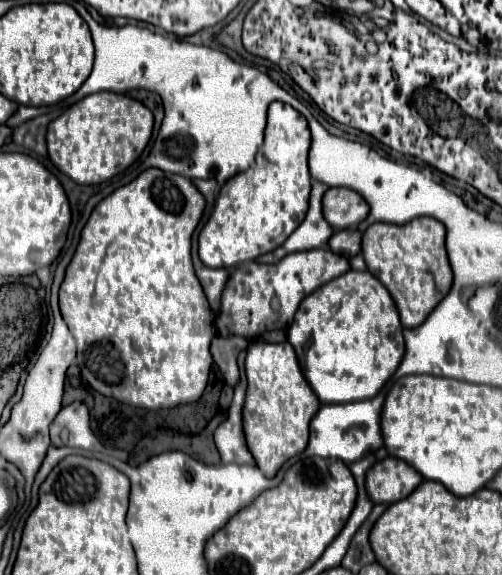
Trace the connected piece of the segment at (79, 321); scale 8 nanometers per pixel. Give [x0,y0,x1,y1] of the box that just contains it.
[59,168,215,410]

